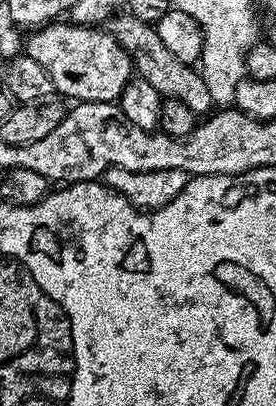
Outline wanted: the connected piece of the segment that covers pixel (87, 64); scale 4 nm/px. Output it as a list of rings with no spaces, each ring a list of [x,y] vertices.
[[[54,21],[38,27],[23,47],[51,77],[54,92],[66,95],[77,103],[117,103],[124,87],[134,78],[133,56],[128,55],[110,35],[97,25],[82,25],[72,21]]]

